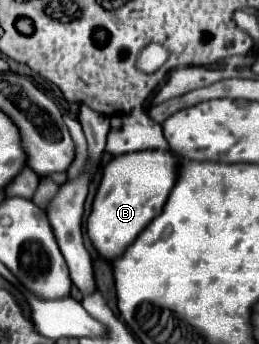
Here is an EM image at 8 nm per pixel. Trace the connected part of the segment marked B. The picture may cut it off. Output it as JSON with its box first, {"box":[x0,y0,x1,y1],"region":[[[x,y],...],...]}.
{"box":[87,151,177,261],"region":[[[171,151],[125,153],[125,155],[119,155],[119,157],[113,157],[103,167],[101,185],[97,189],[91,213],[87,217],[87,235],[93,243],[93,247],[97,249],[97,253],[105,261],[115,261],[117,257],[121,257],[121,253],[135,241],[135,237],[145,229],[145,225],[161,213],[161,209],[163,209],[163,205],[169,197],[169,191],[175,185],[175,177],[177,177],[177,157]]]}

